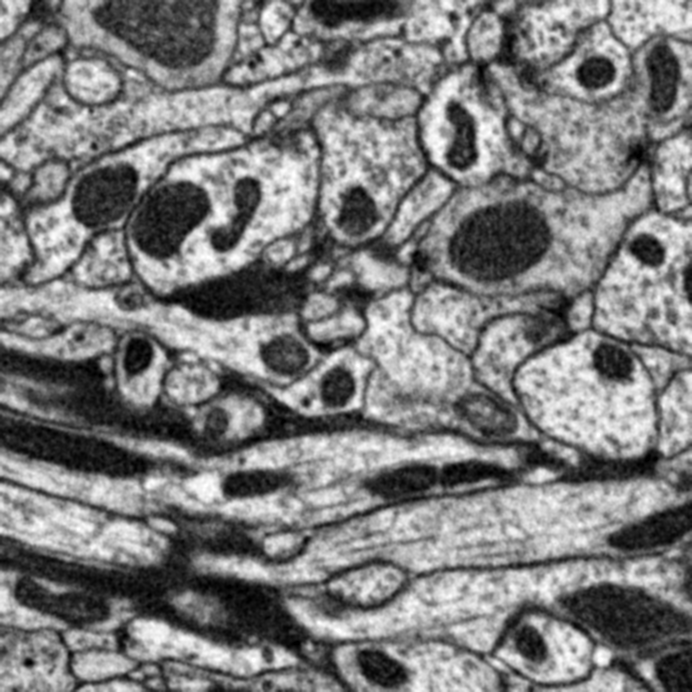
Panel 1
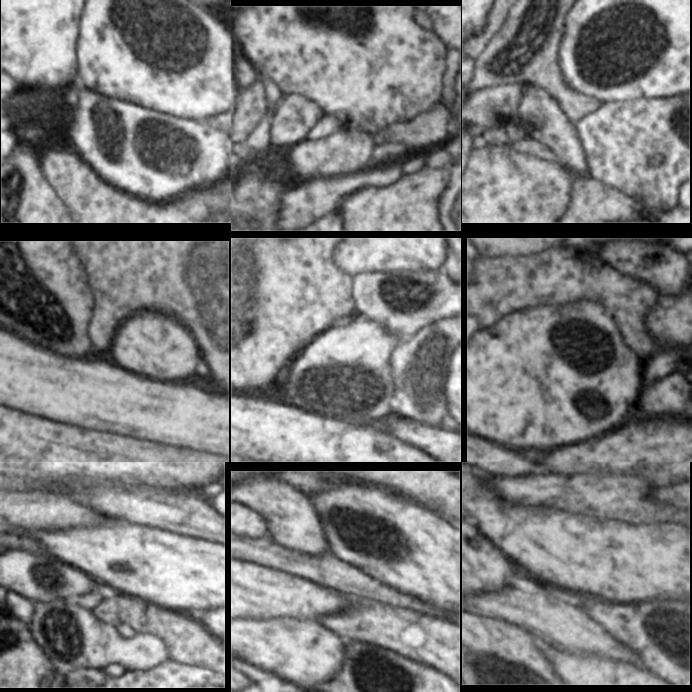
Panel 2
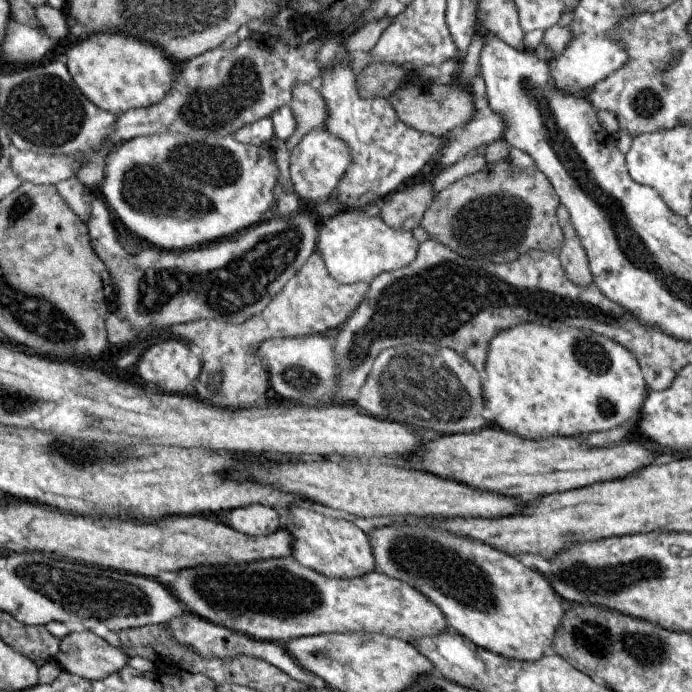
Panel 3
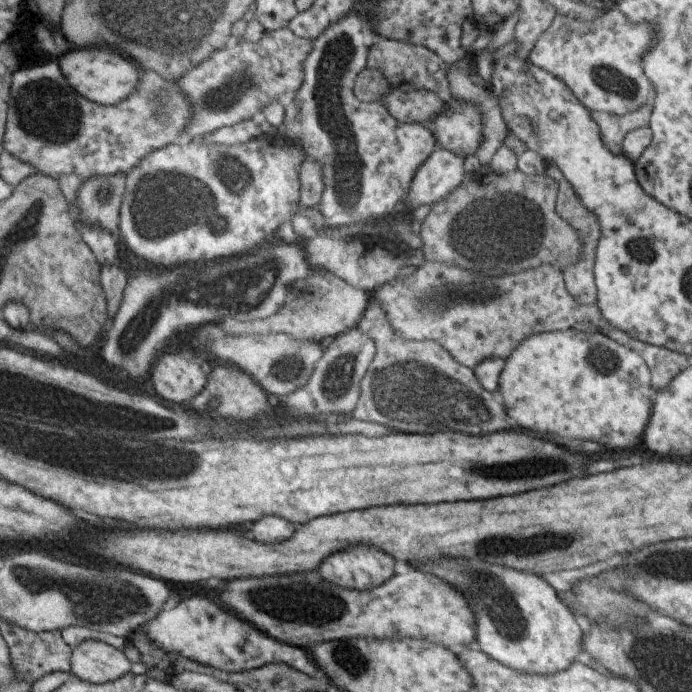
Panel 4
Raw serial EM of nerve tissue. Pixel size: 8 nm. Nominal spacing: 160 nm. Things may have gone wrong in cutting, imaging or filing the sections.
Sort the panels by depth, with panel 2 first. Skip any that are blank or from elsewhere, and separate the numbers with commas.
2, 3, 4, 1

